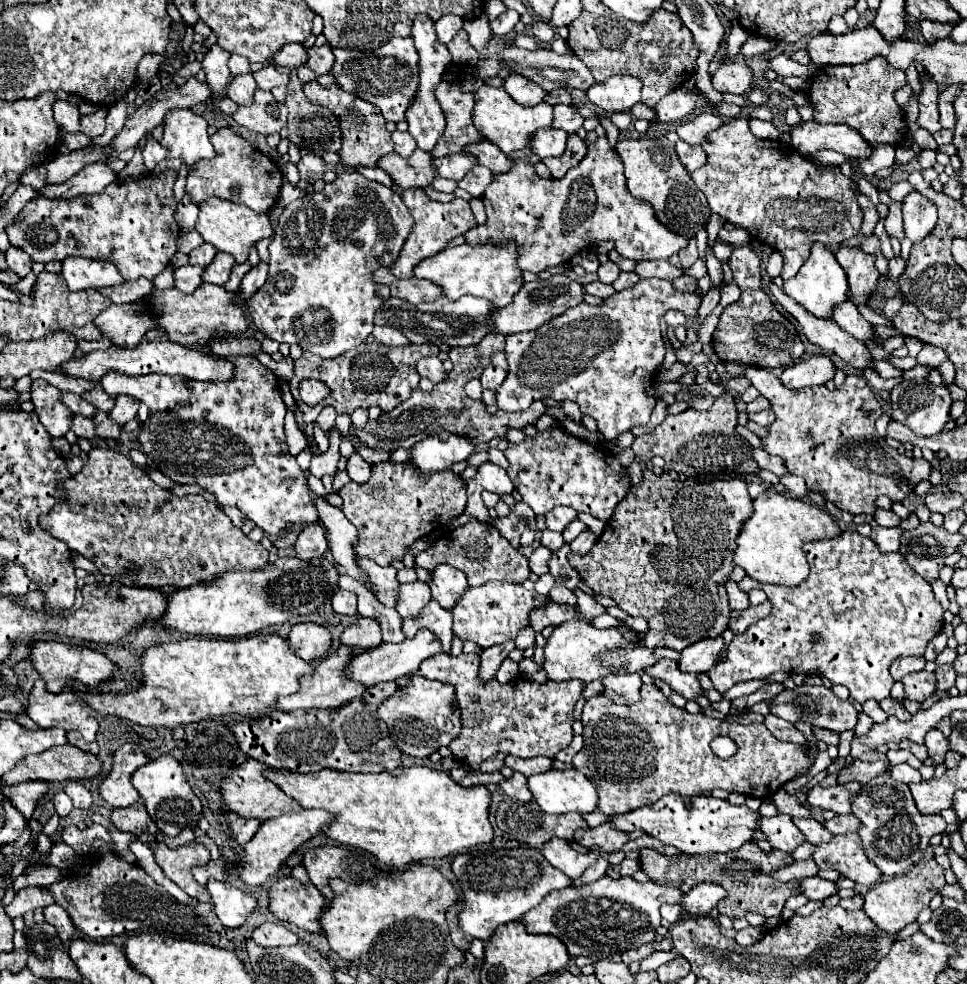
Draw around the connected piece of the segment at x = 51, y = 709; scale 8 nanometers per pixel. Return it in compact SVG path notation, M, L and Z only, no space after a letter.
M38 680L28 694L28 716L42 728L78 730L88 742L94 742L98 732L98 720L84 710L74 690L52 694L46 692L42 680Z

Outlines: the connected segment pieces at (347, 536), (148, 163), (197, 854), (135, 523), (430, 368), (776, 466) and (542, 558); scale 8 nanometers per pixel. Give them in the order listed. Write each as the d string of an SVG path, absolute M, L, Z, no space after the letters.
M310 490L310 500L314 500L314 508L318 510L318 518L326 528L326 538L330 552L334 560L342 566L342 570L358 580L364 588L370 588L370 580L366 580L366 572L358 568L358 554L354 552L354 544L358 542L358 530L350 520L344 516L344 512L338 506L332 506L326 498L318 496L314 490Z
M148 138L142 156L144 156L144 166L148 170L154 170L156 164L168 156L168 150L164 146L160 146L160 142L156 142L154 138Z
M152 844L152 852L164 874L172 882L176 882L190 898L198 902L210 902L210 892L204 886L200 886L192 876L192 868L206 866L210 862L210 852L206 850L206 846L188 844L170 850L164 844Z
M92 448L88 462L78 474L64 482L64 488L70 504L56 504L48 516L40 518L40 526L64 540L70 550L92 560L104 576L110 576L122 586L186 588L200 582L212 582L232 568L258 570L268 564L268 550L238 530L220 506L196 494L178 498L174 492L152 482L140 466L116 450Z
M424 358L424 360L418 360L416 364L416 370L420 376L428 378L432 384L438 384L438 382L444 382L448 372L444 370L442 366L442 360L440 358Z
M754 448L754 460L758 462L758 466L762 470L768 470L768 472L774 472L776 476L786 476L786 464L782 464L782 458L778 456L772 456L760 448Z
M538 546L538 548L532 552L532 556L528 558L530 570L536 572L538 576L546 574L546 572L548 572L548 560L550 560L550 556L552 556L552 550L548 550L546 546Z

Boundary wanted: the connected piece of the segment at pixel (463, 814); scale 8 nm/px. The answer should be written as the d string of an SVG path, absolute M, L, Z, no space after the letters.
M400 766L380 774L354 774L326 768L312 774L268 774L268 778L300 806L332 812L336 820L326 828L326 836L344 846L362 848L396 870L406 870L410 862L426 858L448 858L494 840L488 818L492 792L486 786L462 788L448 772L424 766Z

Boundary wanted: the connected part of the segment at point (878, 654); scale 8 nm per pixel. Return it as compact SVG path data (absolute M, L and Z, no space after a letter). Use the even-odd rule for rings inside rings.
M846 530L846 532L842 532L840 536L830 538L830 540L810 542L810 544L804 546L804 550L806 550L806 554L808 554L810 576L808 576L808 580L804 580L800 586L788 588L788 586L760 584L760 582L756 582L756 580L750 580L748 576L744 576L744 578L738 582L738 586L744 588L744 590L746 590L746 588L748 588L748 590L752 590L752 588L762 588L762 590L768 594L768 600L772 602L772 614L770 614L768 618L758 620L756 624L752 624L744 634L734 636L734 640L732 640L730 646L728 646L726 658L724 658L720 664L716 664L716 666L708 672L710 678L712 678L712 682L714 682L714 688L716 688L718 692L726 692L726 690L730 690L732 686L736 686L736 684L740 684L740 682L756 680L756 678L768 678L768 676L774 674L774 672L788 672L788 674L792 674L792 672L794 672L794 674L802 672L802 674L810 674L810 676L828 678L832 684L844 684L844 686L850 690L850 696L852 696L856 702L860 702L860 704L862 704L864 700L870 700L870 698L880 702L882 698L890 696L890 688L892 688L892 684L894 684L894 680L892 680L892 676L890 676L890 664L892 664L898 656L902 656L902 658L906 658L906 656L922 656L924 650L926 650L926 646L928 646L928 642L942 630L942 624L944 624L942 612L944 612L944 610L942 610L940 602L934 598L932 586L930 586L918 572L914 572L914 568L910 568L910 564L906 564L906 556L902 556L902 554L878 552L878 544L874 544L874 540L870 540L870 538L860 536L856 530ZM812 634L820 634L820 642L812 642Z

